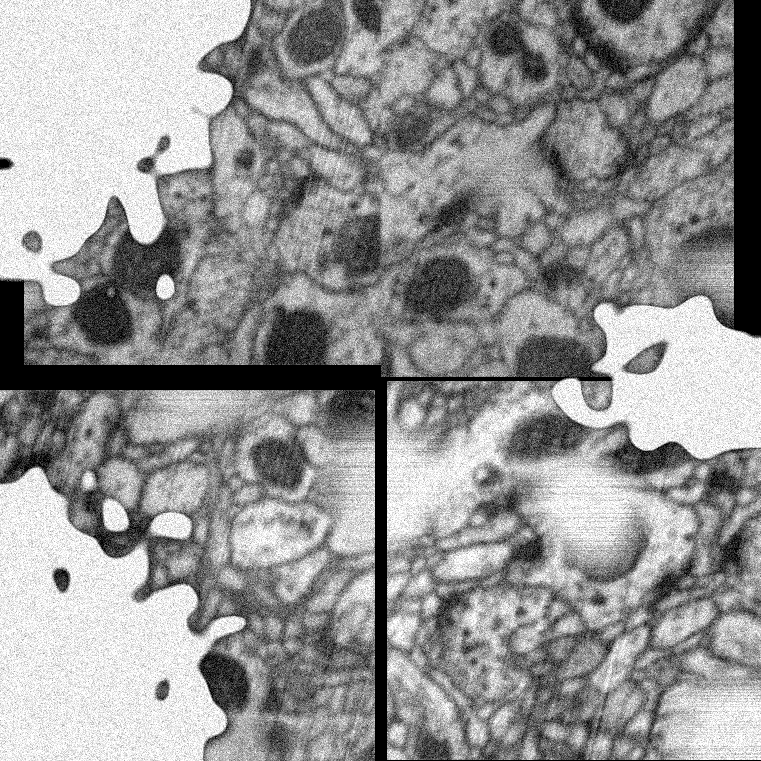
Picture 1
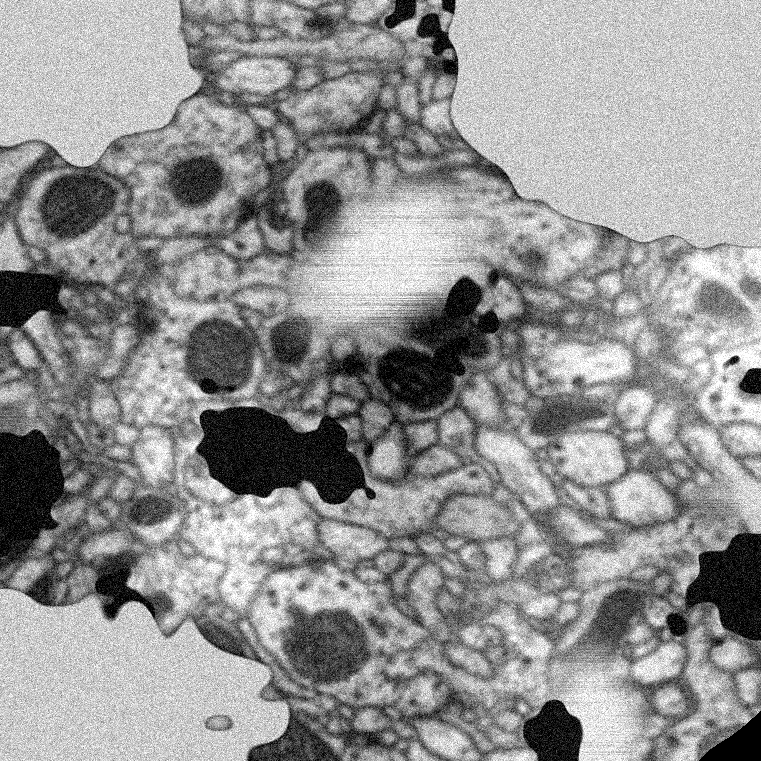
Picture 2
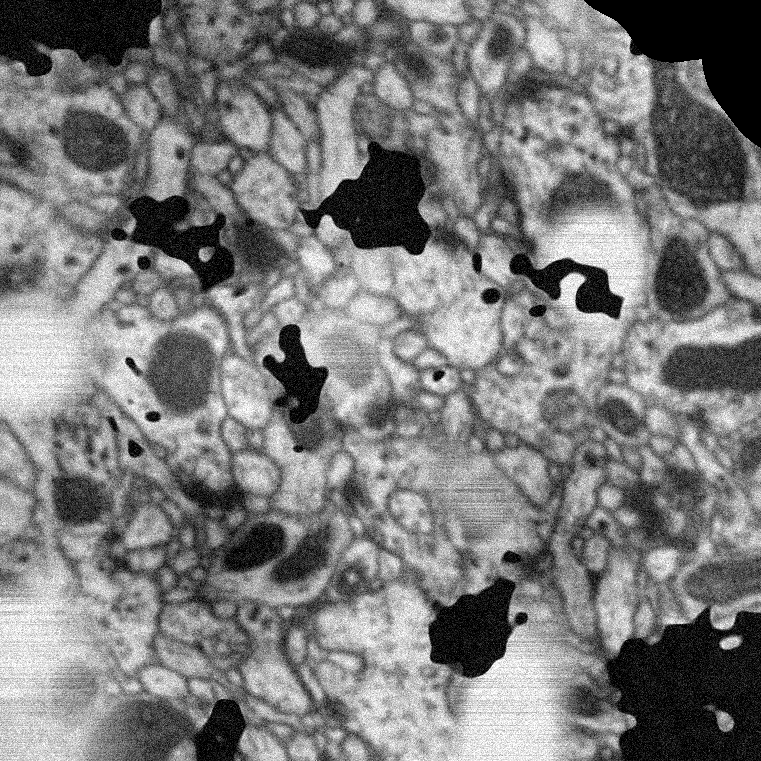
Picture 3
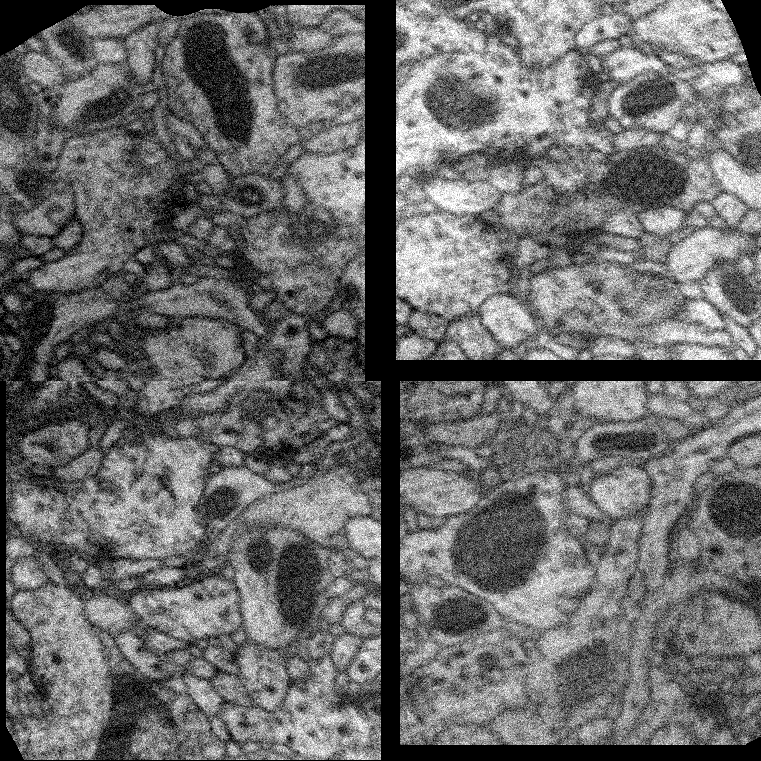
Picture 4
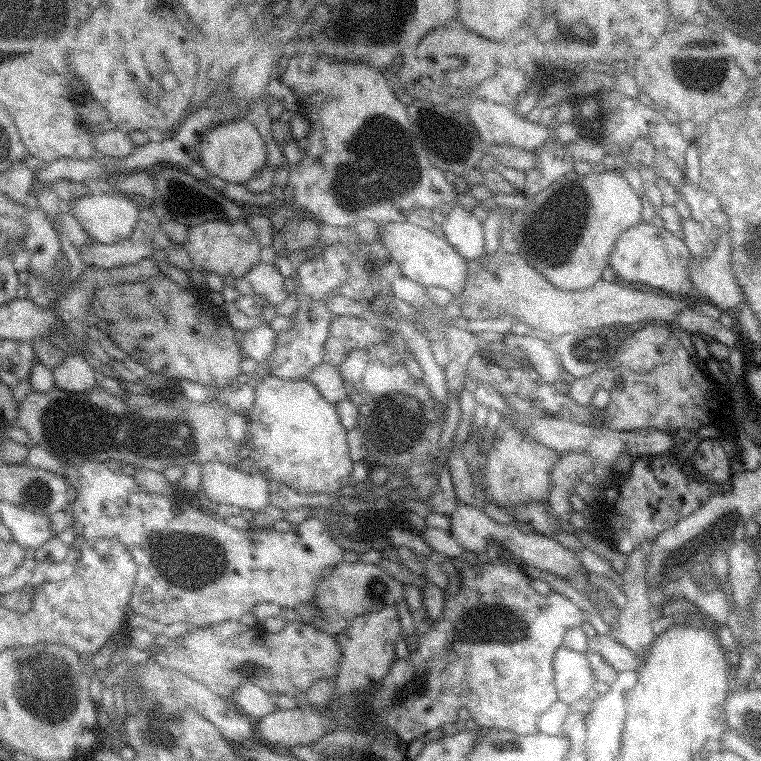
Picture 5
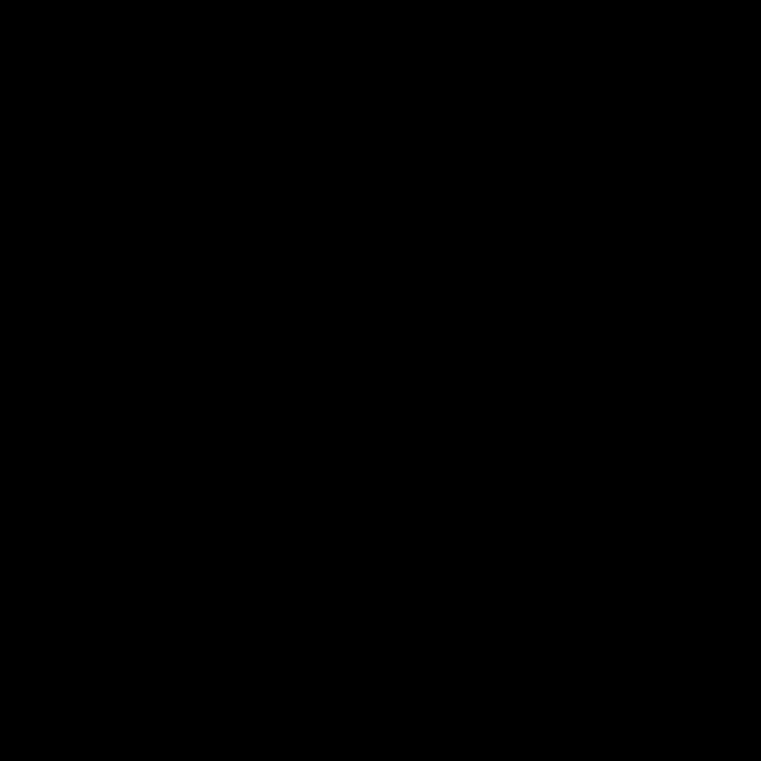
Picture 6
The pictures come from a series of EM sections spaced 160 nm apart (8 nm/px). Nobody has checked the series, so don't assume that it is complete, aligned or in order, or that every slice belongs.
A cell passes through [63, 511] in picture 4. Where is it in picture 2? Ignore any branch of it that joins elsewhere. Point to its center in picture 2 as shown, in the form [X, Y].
[194, 165]

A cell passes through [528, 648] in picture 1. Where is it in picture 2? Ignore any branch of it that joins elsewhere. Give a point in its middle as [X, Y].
[475, 662]

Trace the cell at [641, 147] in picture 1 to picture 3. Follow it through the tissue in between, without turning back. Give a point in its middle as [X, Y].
[189, 622]

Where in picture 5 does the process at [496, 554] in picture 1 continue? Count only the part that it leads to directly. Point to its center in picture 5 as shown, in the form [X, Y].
[30, 529]

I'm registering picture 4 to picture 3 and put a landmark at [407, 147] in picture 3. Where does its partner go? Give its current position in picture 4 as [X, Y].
[591, 228]

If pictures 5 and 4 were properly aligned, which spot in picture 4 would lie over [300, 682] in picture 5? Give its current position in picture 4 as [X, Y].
[295, 80]

